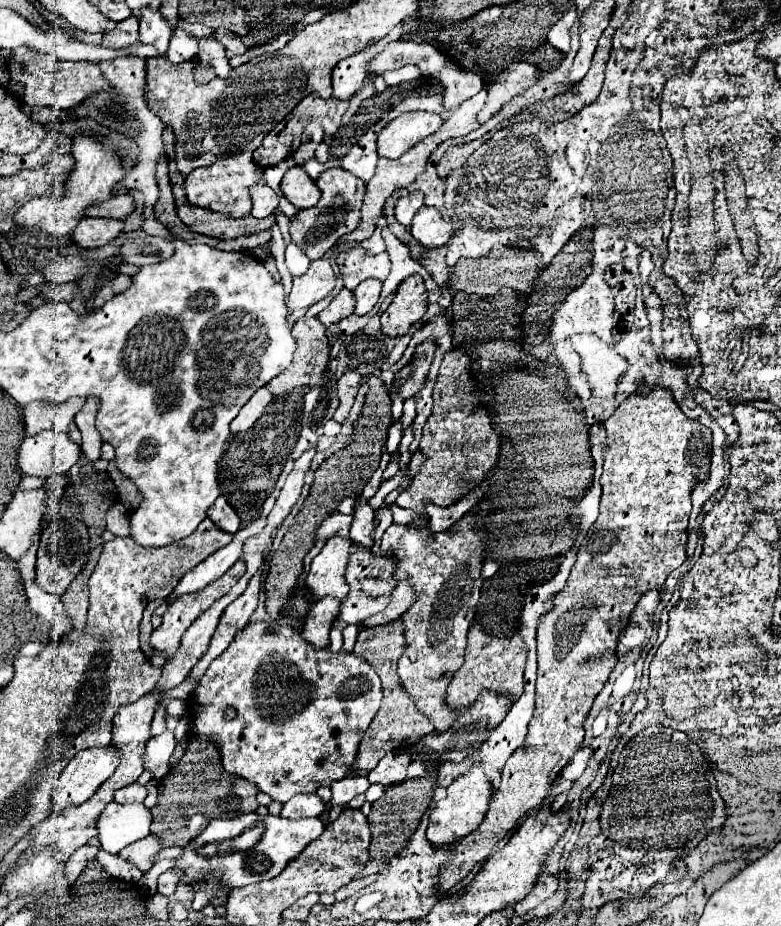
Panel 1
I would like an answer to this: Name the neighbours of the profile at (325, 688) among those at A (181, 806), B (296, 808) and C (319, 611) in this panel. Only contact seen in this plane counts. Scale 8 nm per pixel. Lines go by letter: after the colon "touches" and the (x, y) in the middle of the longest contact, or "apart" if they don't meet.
A: touches (222, 763)
B: touches (298, 794)
C: touches (309, 643)

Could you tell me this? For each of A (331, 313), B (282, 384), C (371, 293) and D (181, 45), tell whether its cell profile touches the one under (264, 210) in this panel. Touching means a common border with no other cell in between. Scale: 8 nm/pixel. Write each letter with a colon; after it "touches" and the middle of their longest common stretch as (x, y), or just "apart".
A: apart
B: apart
C: apart
D: apart

